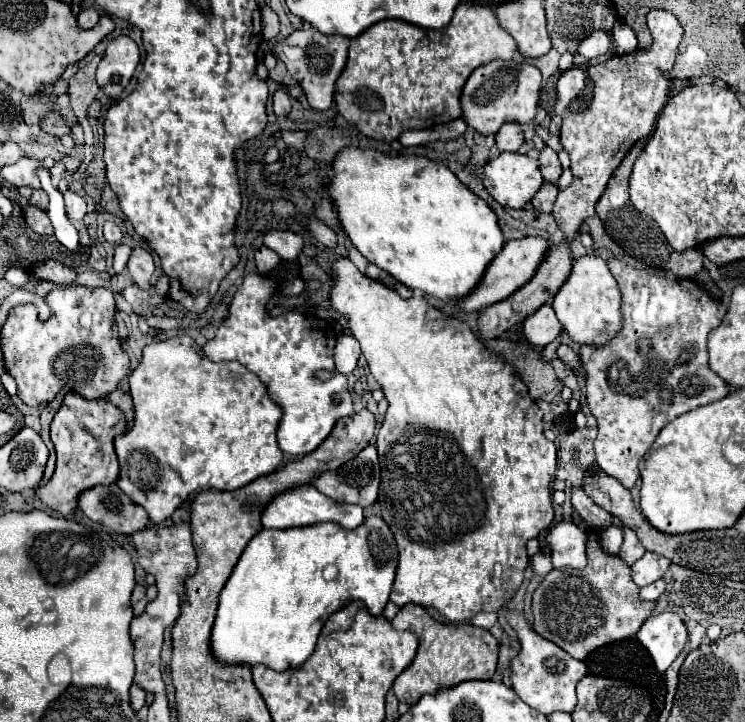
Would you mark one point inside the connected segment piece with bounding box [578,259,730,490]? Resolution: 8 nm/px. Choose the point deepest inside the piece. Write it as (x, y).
(662, 346)

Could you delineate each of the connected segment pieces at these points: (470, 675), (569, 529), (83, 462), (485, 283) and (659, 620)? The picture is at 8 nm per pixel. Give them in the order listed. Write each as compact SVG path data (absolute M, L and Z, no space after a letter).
M406 605L398 611L398 615L392 619L394 629L402 631L414 631L420 639L418 653L408 669L404 669L396 681L394 681L394 693L398 701L406 701L408 705L414 705L422 695L438 693L440 689L454 687L462 681L472 679L492 679L496 671L496 659L498 659L498 641L490 635L490 631L474 627L470 623L438 623L434 621L426 609L418 605Z
M562 521L562 523L554 525L546 535L546 543L550 545L552 565L584 569L588 537L590 537L590 531L586 531L586 527L580 527L572 521L570 523Z
M68 393L60 411L56 413L50 437L56 447L56 471L46 485L36 489L38 499L52 511L68 517L78 509L78 497L82 491L96 485L112 485L118 481L118 459L114 453L114 437L126 433L124 413L108 399L86 401L78 393Z
M524 237L524 239L504 243L502 251L486 267L486 273L482 275L482 283L478 287L474 287L472 295L466 295L466 299L458 301L460 311L462 313L482 311L482 309L510 297L514 291L518 291L522 285L526 285L532 279L532 275L536 273L540 261L544 259L548 247L550 247L550 243L546 239L542 239L542 237Z
M654 613L638 631L638 641L648 649L656 669L664 673L684 649L688 629L678 613Z

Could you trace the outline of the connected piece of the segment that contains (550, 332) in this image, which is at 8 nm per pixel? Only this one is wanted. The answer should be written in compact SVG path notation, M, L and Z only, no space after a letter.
M542 305L536 313L526 317L522 325L522 335L532 347L546 347L552 343L562 331L560 321L554 315L554 309L550 305Z

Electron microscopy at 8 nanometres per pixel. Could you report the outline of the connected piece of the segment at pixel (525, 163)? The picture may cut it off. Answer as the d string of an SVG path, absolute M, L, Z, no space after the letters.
M500 153L480 169L480 179L502 207L512 209L524 209L544 183L540 163L520 153Z

